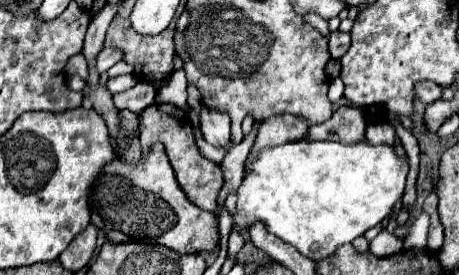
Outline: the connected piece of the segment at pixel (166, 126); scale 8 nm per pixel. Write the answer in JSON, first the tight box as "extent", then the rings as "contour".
{"extent":[140,103,224,212],"contour":[[[153,103],[151,106],[143,111],[144,114],[140,114],[140,140],[142,140],[142,146],[152,146],[152,144],[164,144],[166,148],[166,156],[174,168],[174,174],[176,174],[176,180],[180,184],[180,188],[186,192],[186,196],[202,210],[208,210],[208,212],[214,212],[216,210],[216,198],[218,198],[218,192],[224,184],[222,180],[222,170],[218,164],[206,160],[198,146],[196,146],[196,140],[194,140],[194,128],[188,120],[188,116],[180,110],[180,108],[166,103]]]}

